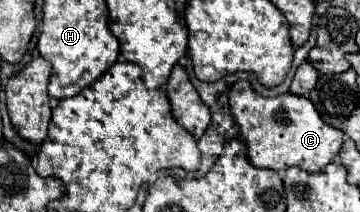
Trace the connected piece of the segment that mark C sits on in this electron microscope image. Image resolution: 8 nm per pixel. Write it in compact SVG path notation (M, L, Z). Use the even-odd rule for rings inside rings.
M240 79L230 89L230 113L240 127L242 141L248 149L248 161L254 167L282 171L286 167L300 167L308 171L324 169L342 147L344 133L326 125L312 101L292 93L278 97L262 97L252 91L248 81Z

